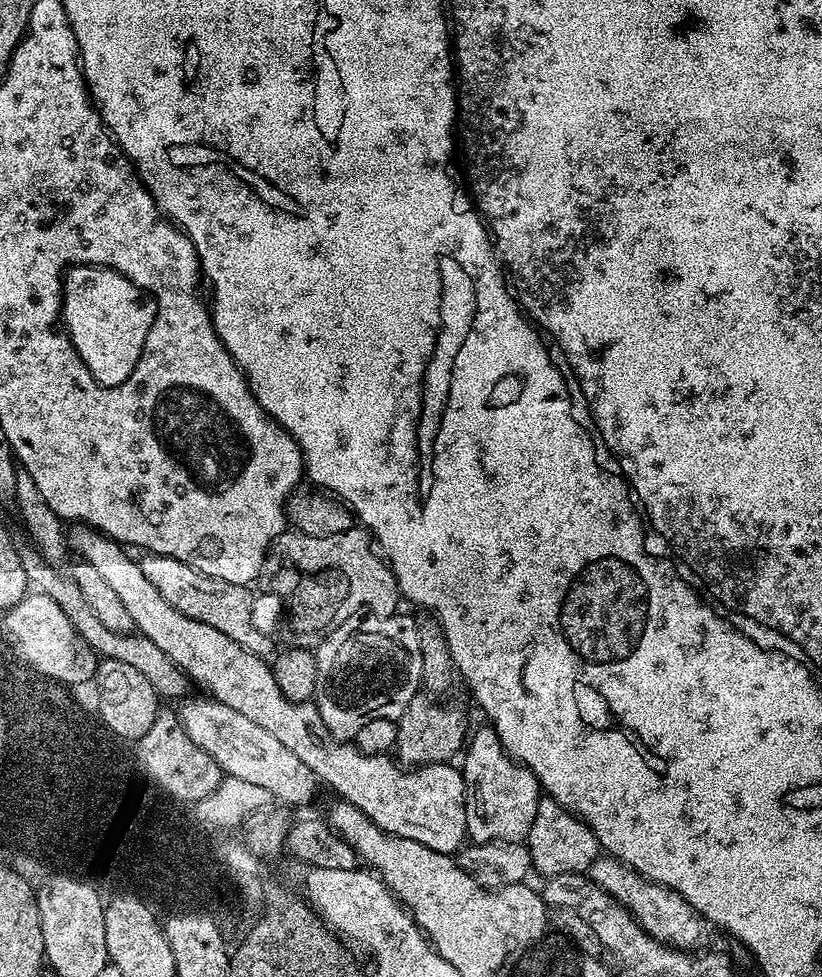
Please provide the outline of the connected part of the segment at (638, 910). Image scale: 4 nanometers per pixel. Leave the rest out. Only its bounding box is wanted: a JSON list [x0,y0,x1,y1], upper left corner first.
[586,854,710,950]

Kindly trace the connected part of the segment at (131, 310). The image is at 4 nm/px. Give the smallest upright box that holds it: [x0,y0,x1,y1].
[61,265,157,388]

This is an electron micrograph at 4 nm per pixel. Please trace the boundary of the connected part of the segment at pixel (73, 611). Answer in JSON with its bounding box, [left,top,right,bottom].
[18,542,192,700]

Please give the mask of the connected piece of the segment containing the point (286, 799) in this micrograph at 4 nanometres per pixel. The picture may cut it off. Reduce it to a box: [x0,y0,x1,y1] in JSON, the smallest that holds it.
[178,698,318,805]

